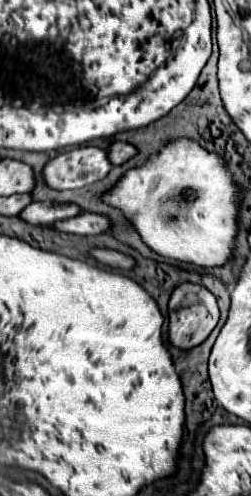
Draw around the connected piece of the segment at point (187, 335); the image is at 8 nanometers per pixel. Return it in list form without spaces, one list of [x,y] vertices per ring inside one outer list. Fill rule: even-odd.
[[[181,283],[169,301],[169,341],[175,347],[191,349],[203,343],[219,321],[219,307],[215,295],[197,283]]]

